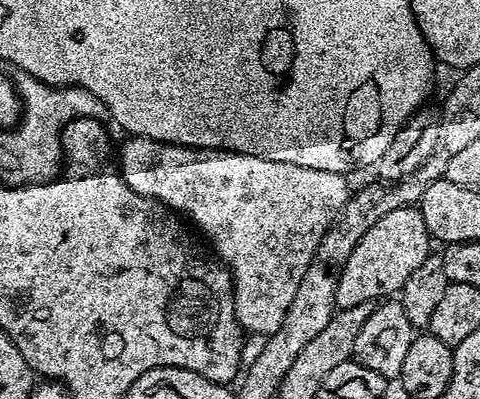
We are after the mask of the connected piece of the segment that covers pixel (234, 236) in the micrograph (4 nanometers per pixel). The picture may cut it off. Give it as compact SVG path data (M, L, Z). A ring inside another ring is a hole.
M131 136L123 140L125 142L120 150L118 165L120 179L134 188L138 196L158 200L189 223L192 221L208 237L209 244L216 249L215 257L232 275L234 312L241 331L266 335L278 332L319 242L336 225L337 218L348 202L349 179L338 172L322 172L314 168L302 168L298 164L262 160L229 150L175 146L169 142Z

